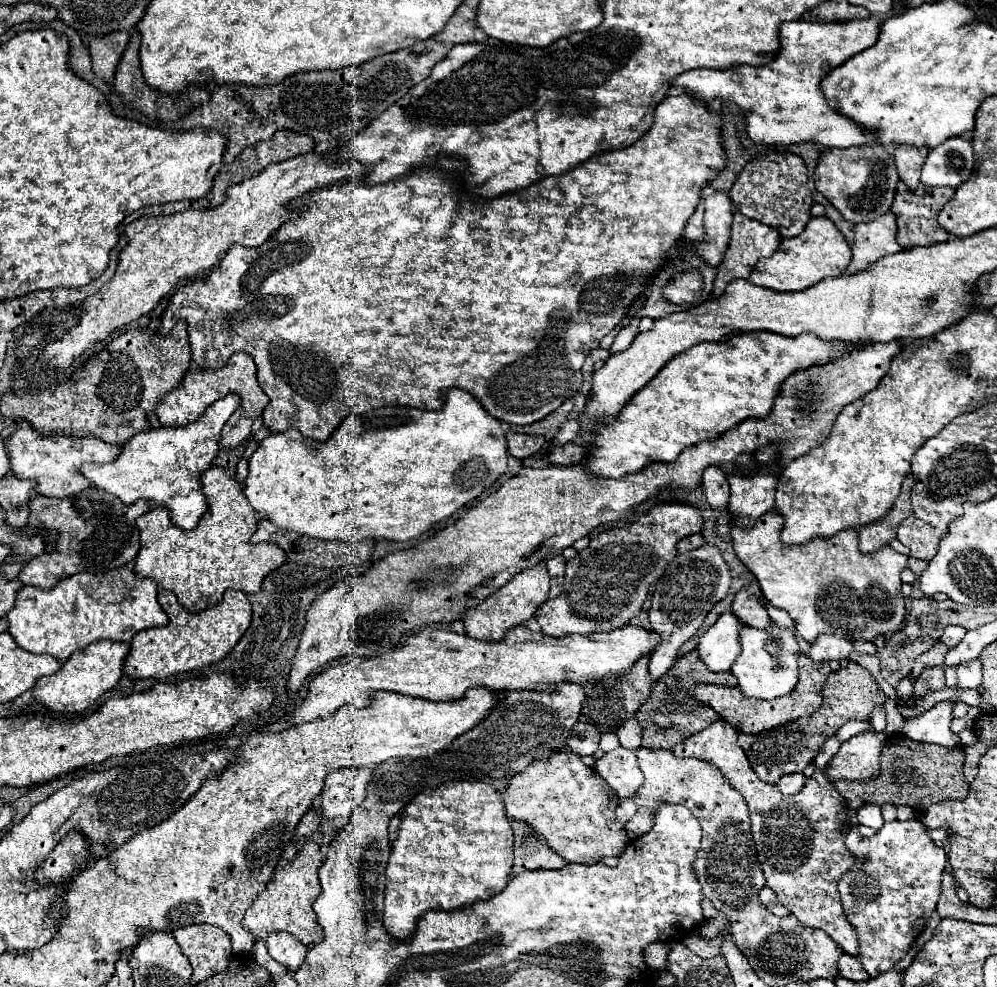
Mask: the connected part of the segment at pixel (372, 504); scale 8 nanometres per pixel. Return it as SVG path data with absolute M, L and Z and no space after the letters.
M449 389L447 401L439 411L421 411L413 407L383 407L377 411L369 411L363 415L351 415L341 421L341 425L333 431L333 435L325 441L313 441L303 437L297 429L287 429L283 433L271 433L267 439L259 443L255 453L249 457L249 475L245 479L245 497L249 505L265 519L269 519L273 525L295 531L301 535L309 535L315 539L339 539L339 541L361 541L361 539L387 539L387 541L409 541L413 537L419 537L421 533L429 531L435 523L449 519L455 511L465 507L469 501L477 499L485 489L489 489L505 471L507 471L507 441L501 429L501 423L493 419L489 413L481 409L477 399L463 389Z

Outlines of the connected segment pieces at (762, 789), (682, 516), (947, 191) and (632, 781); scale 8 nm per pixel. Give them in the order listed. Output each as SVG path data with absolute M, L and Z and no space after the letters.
M723 719L715 721L707 729L691 735L685 743L673 747L681 757L705 759L721 769L731 785L745 797L751 815L751 831L759 853L759 863L767 881L777 893L777 899L805 925L823 929L845 953L859 957L859 943L853 925L849 925L837 881L855 865L855 857L845 847L843 835L847 829L845 801L825 777L823 769L817 769L793 797L783 797L777 785L761 783L751 769L743 749L737 743L737 731Z
M665 503L653 507L649 513L639 517L635 523L627 525L625 529L611 529L603 531L597 537L591 539L589 547L577 553L575 559L567 561L565 569L565 581L563 581L563 591L555 599L547 599L545 603L539 605L535 611L535 617L541 625L541 631L545 635L553 637L563 637L569 633L591 633L591 631L605 631L605 627L621 627L627 625L629 619L639 615L647 595L649 587L663 575L665 567L673 561L677 555L675 545L679 539L699 533L701 531L701 513L699 509L691 505L679 505L679 503Z
M919 185L915 191L897 191L895 201L891 211L897 215L897 241L901 247L911 249L911 247L919 247L919 245L937 245L937 243L945 243L949 239L949 235L937 225L937 213L941 211L941 207L955 195L953 187L941 187L941 189L925 189L925 185Z
M617 747L605 753L597 763L595 771L615 789L619 799L635 799L641 783L645 781L637 757L633 751Z

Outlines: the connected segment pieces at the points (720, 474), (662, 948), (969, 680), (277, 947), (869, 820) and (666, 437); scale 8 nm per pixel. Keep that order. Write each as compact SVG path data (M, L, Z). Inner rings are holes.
M713 465L709 471L703 473L703 491L709 507L723 513L725 507L729 505L729 485L727 475L725 471L721 471L721 467Z
M657 943L657 945L651 945L649 947L649 953L645 955L645 961L649 961L649 967L659 971L659 969L665 969L667 965L667 955L669 955L669 947L667 943Z
M969 661L957 667L957 685L959 687L973 687L977 689L981 683L981 665L979 661Z
M279 931L279 933L269 933L267 937L267 951L269 955L285 965L289 971L297 971L301 967L301 961L305 959L307 947L301 945L301 941L293 939L293 935Z
M863 805L857 811L857 819L861 825L873 827L873 829L881 829L883 825L883 817L881 817L881 809L877 805Z
M767 331L741 333L721 343L701 343L685 353L679 353L669 361L639 393L633 397L619 413L613 427L597 427L595 441L589 449L589 469L601 477L625 477L637 473L655 461L673 461L681 451L701 441L715 441L727 429L743 423L749 417L767 417L773 397L779 393L781 381L795 373L797 369L807 369L815 363L829 363L835 355L851 351L859 343L843 341L821 341L813 333L803 333L799 337L785 337Z

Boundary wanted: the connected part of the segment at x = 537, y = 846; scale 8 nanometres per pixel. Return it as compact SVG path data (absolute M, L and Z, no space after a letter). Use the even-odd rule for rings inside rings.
M511 821L515 833L515 865L513 875L519 875L527 869L561 869L565 867L565 859L553 851L547 841L529 827L525 821Z

